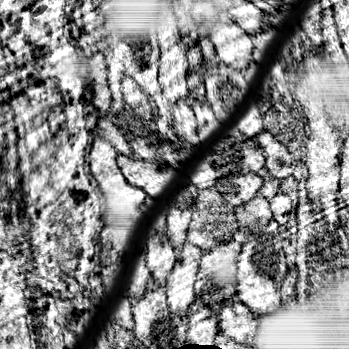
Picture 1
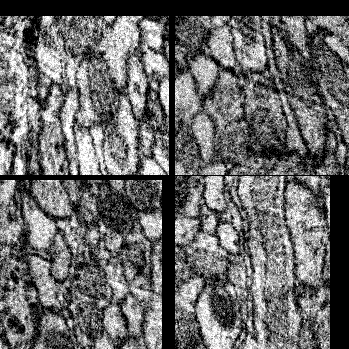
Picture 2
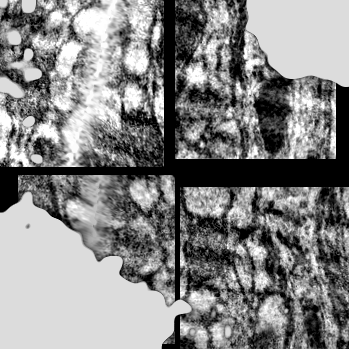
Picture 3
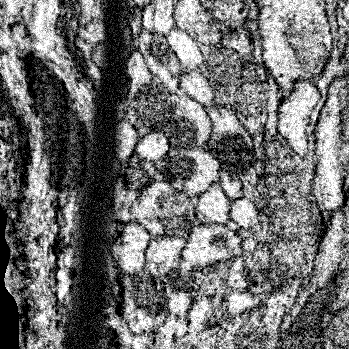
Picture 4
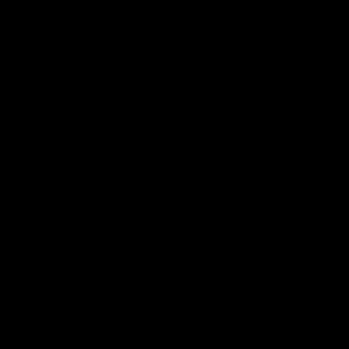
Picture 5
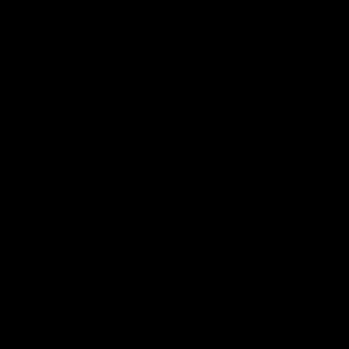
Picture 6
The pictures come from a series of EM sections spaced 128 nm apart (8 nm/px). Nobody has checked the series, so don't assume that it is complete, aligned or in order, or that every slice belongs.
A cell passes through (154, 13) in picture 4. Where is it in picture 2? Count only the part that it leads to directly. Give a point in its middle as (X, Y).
(184, 104)

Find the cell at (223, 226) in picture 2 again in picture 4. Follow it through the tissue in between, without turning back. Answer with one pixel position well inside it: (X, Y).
(244, 214)

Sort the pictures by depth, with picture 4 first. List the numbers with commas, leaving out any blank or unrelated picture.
4, 3, 1, 2

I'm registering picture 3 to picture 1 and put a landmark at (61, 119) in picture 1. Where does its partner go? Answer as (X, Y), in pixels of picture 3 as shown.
(259, 100)

